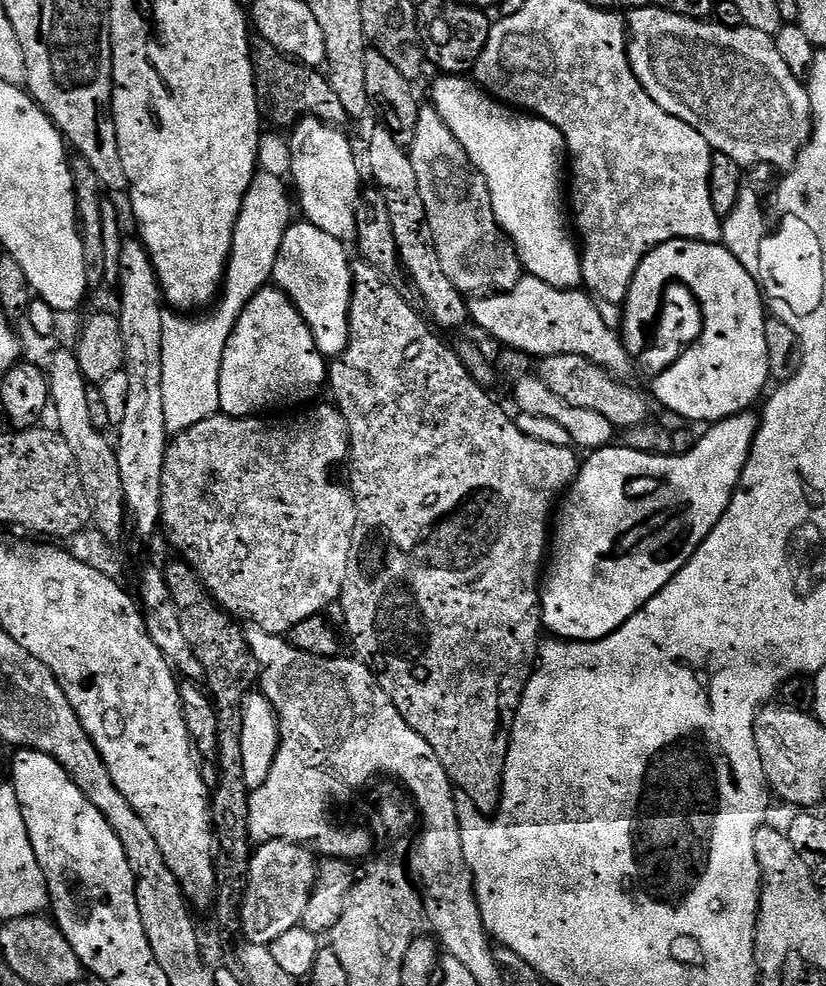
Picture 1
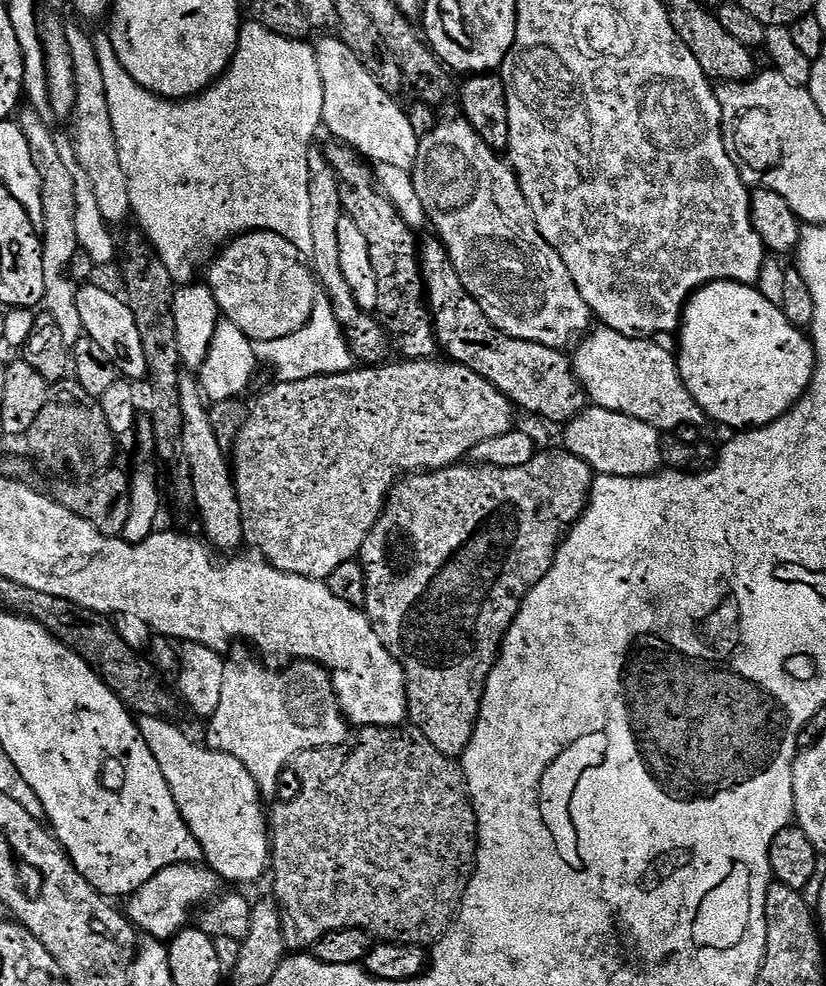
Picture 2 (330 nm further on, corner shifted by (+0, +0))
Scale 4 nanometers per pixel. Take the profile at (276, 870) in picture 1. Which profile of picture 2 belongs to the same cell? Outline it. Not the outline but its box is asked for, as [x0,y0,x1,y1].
[126,864,222,942]

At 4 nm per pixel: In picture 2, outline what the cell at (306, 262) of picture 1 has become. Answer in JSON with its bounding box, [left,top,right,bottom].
[206,232,318,342]

